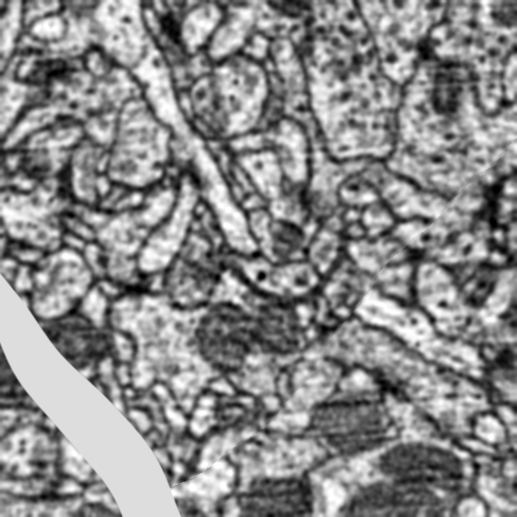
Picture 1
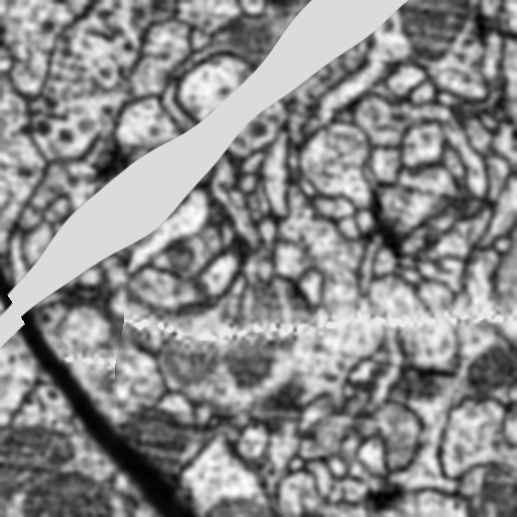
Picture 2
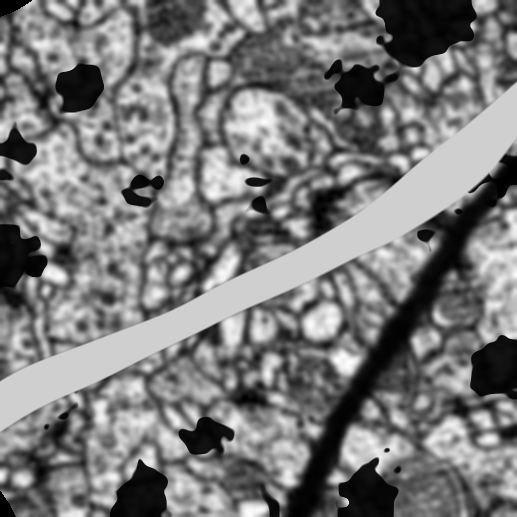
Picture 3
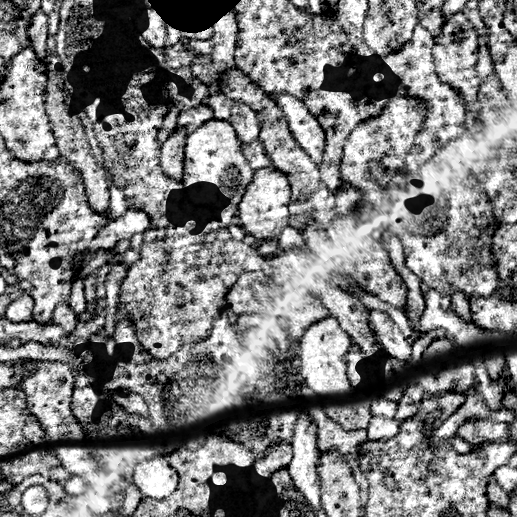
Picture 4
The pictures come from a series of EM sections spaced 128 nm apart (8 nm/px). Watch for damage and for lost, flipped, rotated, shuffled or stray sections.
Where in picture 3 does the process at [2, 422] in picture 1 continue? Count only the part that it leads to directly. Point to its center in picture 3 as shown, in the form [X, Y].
[451, 377]

